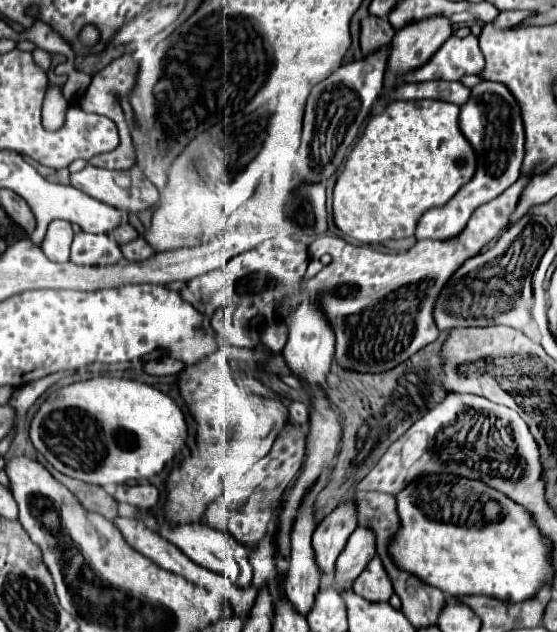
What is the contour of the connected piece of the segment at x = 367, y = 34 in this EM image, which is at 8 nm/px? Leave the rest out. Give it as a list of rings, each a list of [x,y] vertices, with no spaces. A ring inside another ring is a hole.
[[[367,16],[361,20],[361,50],[363,54],[371,54],[387,44],[391,44],[391,38],[395,36],[393,26],[389,24],[387,18],[375,18],[375,16]]]

